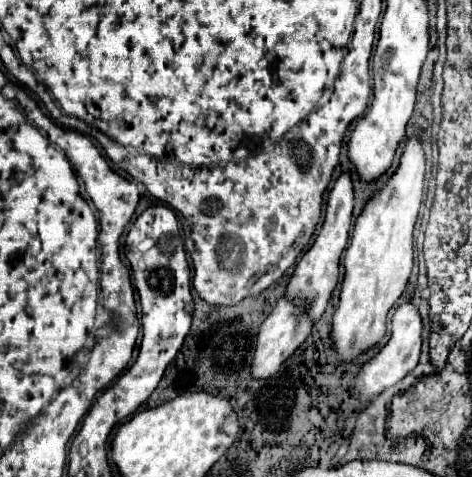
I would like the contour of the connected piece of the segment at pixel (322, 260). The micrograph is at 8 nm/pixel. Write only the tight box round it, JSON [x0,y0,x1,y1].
[287,172,353,320]

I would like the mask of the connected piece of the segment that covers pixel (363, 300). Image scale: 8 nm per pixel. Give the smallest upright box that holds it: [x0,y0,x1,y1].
[333,132,425,360]

